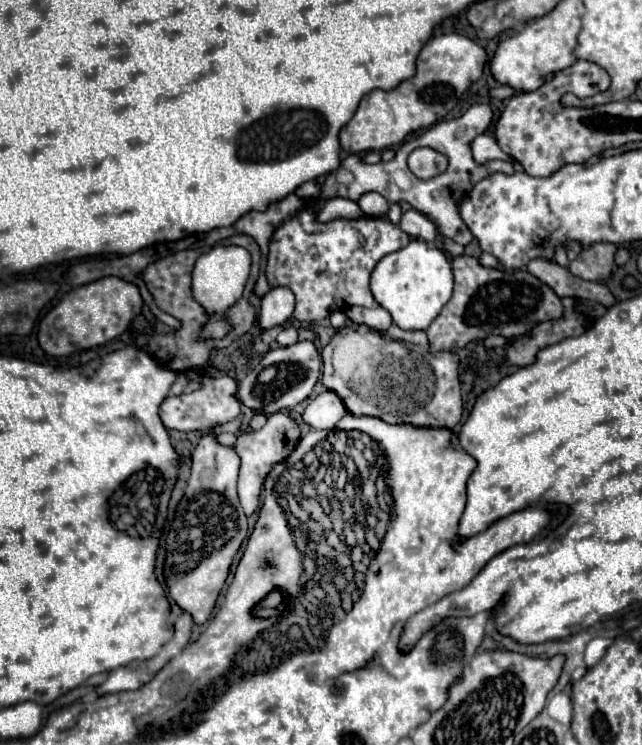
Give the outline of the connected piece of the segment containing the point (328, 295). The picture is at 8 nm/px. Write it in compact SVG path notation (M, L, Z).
M304 207L286 219L270 239L268 255L268 283L270 287L288 287L296 297L292 319L320 321L330 317L336 309L352 305L374 307L376 301L370 293L370 273L376 263L394 251L408 245L408 235L386 219L334 219L328 223L316 221L316 209Z

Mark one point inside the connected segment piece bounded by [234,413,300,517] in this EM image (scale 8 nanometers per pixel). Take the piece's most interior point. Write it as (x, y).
(258, 450)

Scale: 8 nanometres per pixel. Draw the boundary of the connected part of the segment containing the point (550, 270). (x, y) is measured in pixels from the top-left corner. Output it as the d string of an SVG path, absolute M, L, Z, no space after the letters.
M532 259L532 263L528 263L526 269L534 277L538 277L542 283L552 287L552 291L558 297L576 297L576 299L598 301L604 307L614 305L614 297L604 283L592 283L592 281L576 279L574 275L568 275L568 269L560 267L556 261Z

